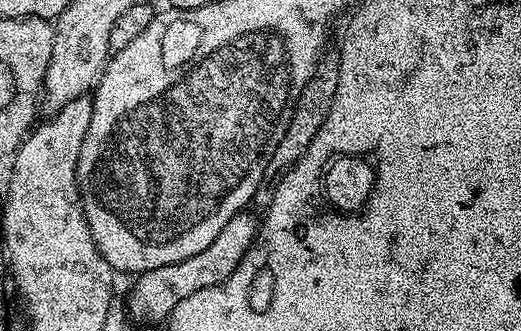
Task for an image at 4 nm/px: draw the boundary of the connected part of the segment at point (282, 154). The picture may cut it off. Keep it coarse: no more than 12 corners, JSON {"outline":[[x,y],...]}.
{"outline":[[325,51],[299,89],[290,126],[254,204],[268,209],[282,178],[306,154],[338,86],[339,55]]}

